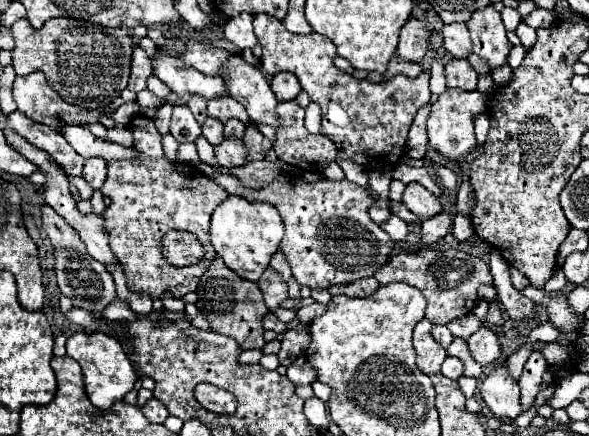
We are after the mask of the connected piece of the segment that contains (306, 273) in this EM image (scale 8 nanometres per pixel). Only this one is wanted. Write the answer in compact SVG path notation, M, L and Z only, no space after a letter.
M217 171L215 183L229 195L277 207L285 223L281 251L287 257L293 277L311 289L329 289L333 285L349 285L357 279L373 277L379 267L389 261L395 247L395 241L375 221L371 221L367 213L373 203L369 191L347 179L339 183L321 179L317 185L309 185L307 181L301 181L301 177L283 173L265 189L253 191L243 187L237 177Z

